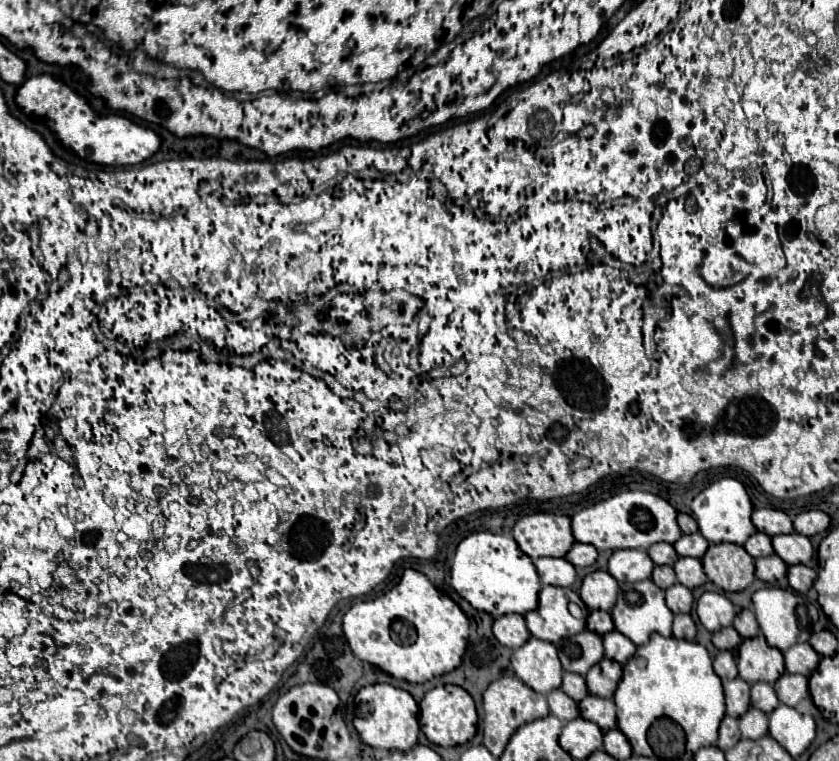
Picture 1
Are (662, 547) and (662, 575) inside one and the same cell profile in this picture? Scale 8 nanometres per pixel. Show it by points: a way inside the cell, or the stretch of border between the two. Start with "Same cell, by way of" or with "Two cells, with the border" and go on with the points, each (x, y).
Two cells, with the border (654, 565), (667, 565), (673, 567)

